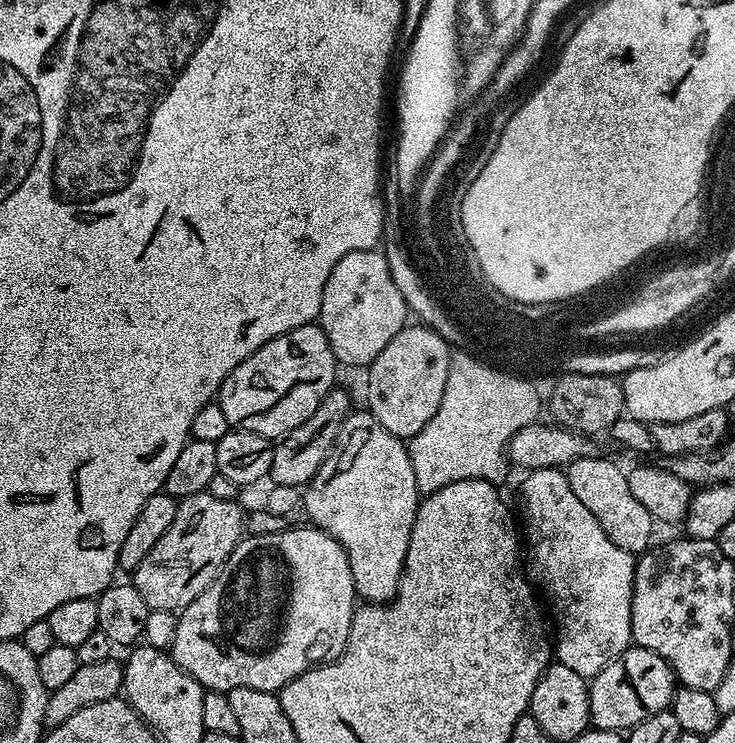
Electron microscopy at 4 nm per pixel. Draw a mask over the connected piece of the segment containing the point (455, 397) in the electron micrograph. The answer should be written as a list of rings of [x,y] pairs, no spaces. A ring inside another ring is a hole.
[[[446,374],[446,391],[442,393],[442,402],[438,402],[438,410],[434,410],[434,418],[430,418],[430,422],[426,422],[426,426],[422,426],[422,430],[418,430],[418,434],[411,437],[407,441],[408,453],[410,454],[410,462],[414,466],[414,478],[416,479],[416,485],[418,490],[422,494],[429,492],[437,492],[442,490],[442,486],[450,486],[450,482],[462,482],[463,480],[488,480],[491,484],[499,485],[500,479],[507,474],[508,468],[510,469],[510,461],[507,454],[507,446],[514,438],[514,434],[518,434],[518,430],[522,430],[522,426],[533,423],[537,419],[536,416],[542,412],[542,396],[536,393],[537,385],[530,380],[527,384],[522,383],[522,390],[520,388],[496,388],[494,392],[490,388],[482,388],[482,390],[476,390],[476,388],[454,388],[454,374]]]

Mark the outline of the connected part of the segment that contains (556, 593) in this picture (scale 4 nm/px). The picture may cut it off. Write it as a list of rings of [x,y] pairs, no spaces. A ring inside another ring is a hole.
[[[539,468],[533,472],[528,472],[524,480],[524,524],[522,520],[522,528],[528,531],[528,540],[526,536],[526,544],[532,547],[532,560],[536,563],[536,576],[544,583],[544,588],[548,591],[548,600],[552,603],[552,608],[556,611],[556,632],[554,628],[554,656],[562,666],[570,666],[570,670],[574,670],[574,674],[591,678],[596,675],[617,656],[623,654],[632,644],[632,631],[630,630],[630,606],[632,605],[632,591],[634,590],[634,570],[636,569],[637,557],[633,553],[622,550],[618,546],[614,546],[614,542],[610,542],[610,538],[606,538],[606,530],[602,530],[602,526],[598,526],[598,518],[594,518],[594,514],[590,514],[590,510],[586,510],[586,506],[582,506],[582,502],[578,502],[578,497],[574,494],[574,490],[570,490],[570,482],[567,475],[559,468]]]

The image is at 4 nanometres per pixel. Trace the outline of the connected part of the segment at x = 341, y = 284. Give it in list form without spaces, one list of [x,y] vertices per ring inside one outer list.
[[[354,250],[346,254],[346,258],[342,258],[338,266],[330,270],[330,278],[326,278],[326,290],[322,290],[322,306],[318,323],[330,342],[330,350],[341,365],[370,366],[374,358],[378,358],[378,354],[386,350],[386,338],[389,338],[388,330],[382,328],[382,320],[370,322],[370,316],[366,314],[368,306],[360,306],[360,290],[352,290],[352,264],[354,264],[354,274],[362,276],[362,264],[366,262],[368,262],[368,256],[364,256],[362,250]]]

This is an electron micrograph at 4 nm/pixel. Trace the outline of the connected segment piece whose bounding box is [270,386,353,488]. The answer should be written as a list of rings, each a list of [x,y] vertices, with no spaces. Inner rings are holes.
[[[340,386],[333,387],[318,406],[318,410],[314,410],[314,414],[310,414],[310,418],[306,418],[306,422],[302,422],[302,426],[298,426],[273,447],[270,473],[273,485],[281,484],[291,488],[300,488],[312,480],[328,453],[331,452],[332,445],[336,443],[336,436],[340,433],[342,422],[353,407],[351,404],[351,398],[340,389]]]

